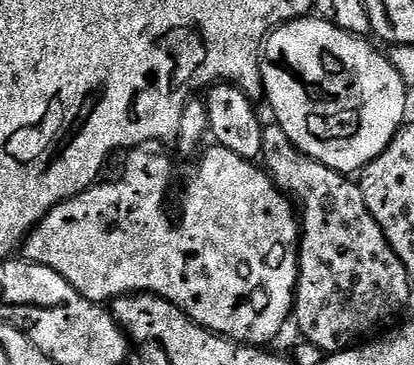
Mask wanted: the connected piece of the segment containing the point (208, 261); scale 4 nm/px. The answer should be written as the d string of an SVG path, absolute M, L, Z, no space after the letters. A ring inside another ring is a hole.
M210 144L194 175L186 182L182 215L174 226L166 215L166 193L174 178L174 166L168 155L149 154L142 149L131 149L125 155L126 163L119 178L111 182L99 181L84 193L49 210L26 235L20 247L21 257L32 264L52 268L52 272L60 272L60 276L89 302L110 304L125 294L155 294L176 304L176 308L183 310L196 325L213 334L259 348L270 344L266 342L281 332L282 321L291 317L294 291L298 288L300 218L295 203L281 191L274 191L269 174L257 161ZM252 208L268 208L266 218L272 218L272 224L266 222L266 228L272 228L272 232L276 230L274 238L282 240L282 246L252 246L252 254L226 254L226 232L230 232L230 228L242 228L242 224L252 224ZM229 310L230 327L226 330L222 314Z

